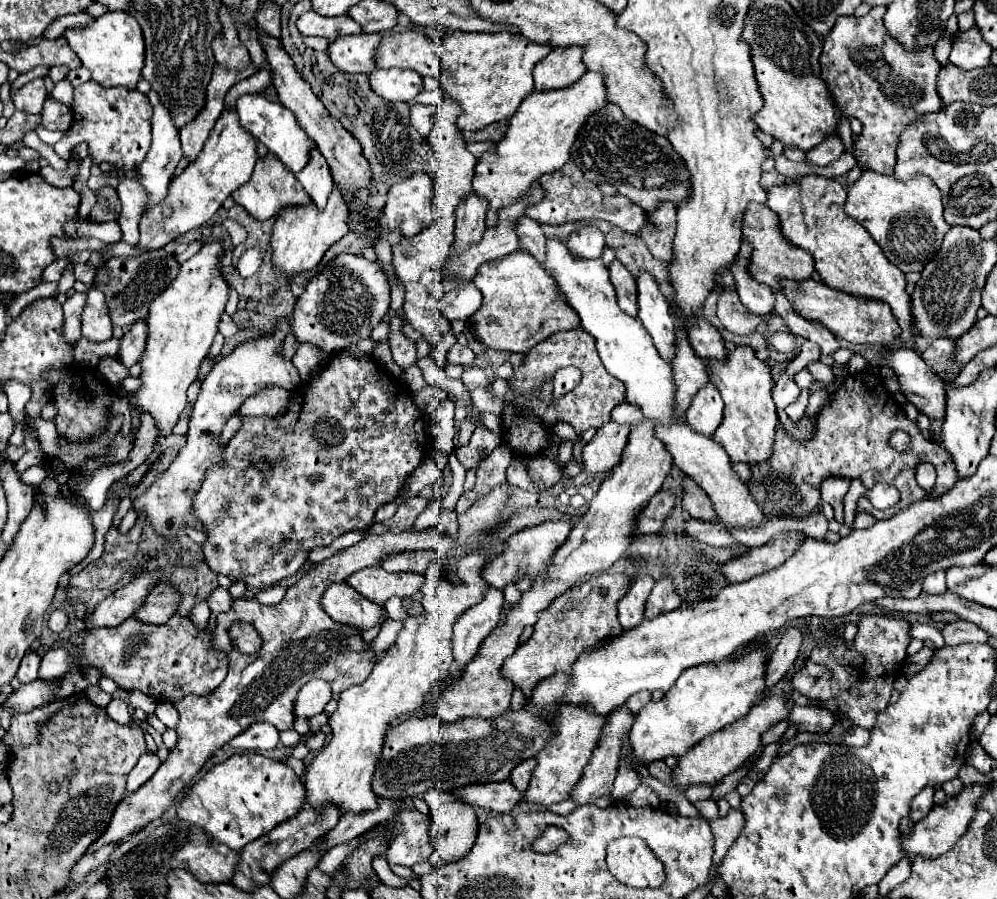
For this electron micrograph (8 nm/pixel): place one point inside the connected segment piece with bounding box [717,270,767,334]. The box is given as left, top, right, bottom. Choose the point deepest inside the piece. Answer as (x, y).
(733, 316)

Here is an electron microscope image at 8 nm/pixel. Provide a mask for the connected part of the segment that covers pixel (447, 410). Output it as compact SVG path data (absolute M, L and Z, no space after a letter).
M447 398L437 406L435 416L429 420L429 432L433 434L437 448L445 454L451 454L455 450L455 446L453 446L453 436L455 436L453 416L455 416L455 404Z

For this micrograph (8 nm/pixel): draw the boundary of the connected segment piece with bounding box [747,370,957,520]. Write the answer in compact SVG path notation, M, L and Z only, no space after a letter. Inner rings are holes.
M869 370L849 374L843 384L829 396L829 402L817 414L817 434L809 438L809 442L793 442L785 430L777 424L773 456L767 462L751 464L751 480L747 488L753 500L761 506L767 518L773 516L793 516L803 518L819 510L821 506L821 482L829 476L837 478L859 478L865 488L873 488L877 482L887 482L901 492L901 502L889 510L877 510L867 496L857 500L857 510L873 514L877 520L891 518L905 506L919 502L921 498L937 498L951 490L957 482L955 464L949 454L937 446L933 440L927 440L917 422L907 418L903 408L893 400L893 396L885 390L883 378ZM903 430L911 436L911 450L905 454L895 452L887 442L891 432ZM919 462L929 462L937 470L937 486L931 492L925 492L915 482L915 466Z

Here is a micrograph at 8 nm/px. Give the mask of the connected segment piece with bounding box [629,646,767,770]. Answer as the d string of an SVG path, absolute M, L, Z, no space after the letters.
M755 646L745 654L701 664L685 670L667 690L663 700L643 706L629 730L629 766L639 768L667 756L687 754L701 738L721 730L723 726L745 716L763 698L765 688L765 646Z

